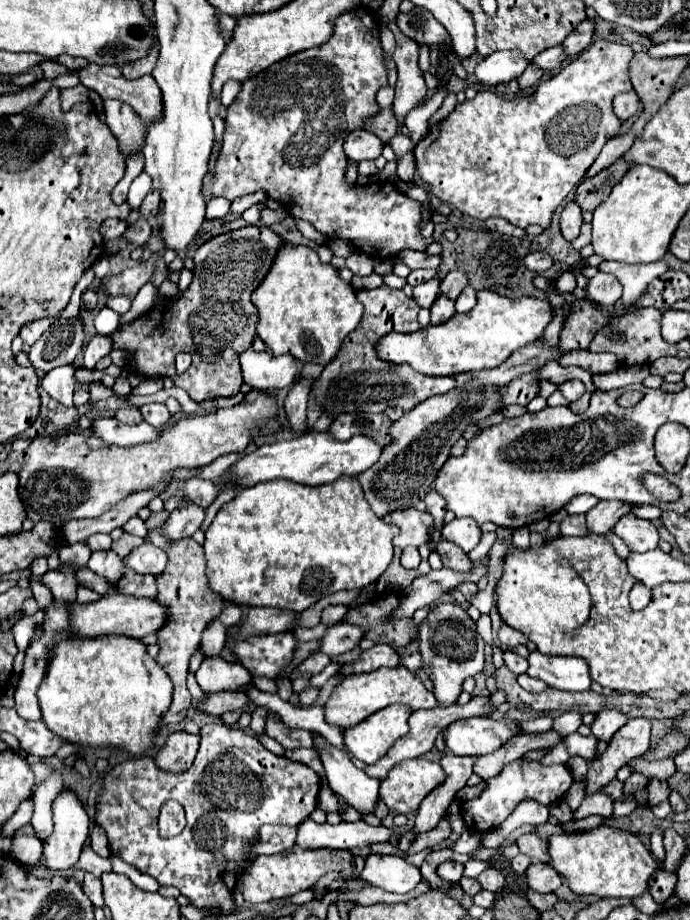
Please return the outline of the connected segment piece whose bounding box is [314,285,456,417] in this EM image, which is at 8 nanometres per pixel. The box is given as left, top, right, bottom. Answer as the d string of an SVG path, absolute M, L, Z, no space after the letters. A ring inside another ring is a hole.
M388 285L378 289L360 289L356 291L356 297L364 305L364 317L360 325L344 339L336 359L324 367L322 375L314 383L314 401L324 413L336 417L342 413L366 411L370 405L378 403L384 403L386 407L396 405L404 411L410 411L424 399L456 389L454 377L426 377L418 371L412 371L412 367L406 367L406 363L394 365L376 355L376 341L382 339L384 333L414 333L422 329L416 319L420 307L414 299L406 297L406 293L400 289L390 289Z

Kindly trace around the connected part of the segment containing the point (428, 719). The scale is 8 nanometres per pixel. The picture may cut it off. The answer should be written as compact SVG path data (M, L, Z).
M472 697L468 705L460 707L460 705L452 705L452 707L446 707L446 709L440 709L440 707L434 707L434 709L424 709L424 711L414 711L412 717L408 719L408 725L410 725L410 731L404 739L398 739L394 743L394 747L388 751L388 755L384 755L382 759L378 759L376 763L364 767L364 773L370 775L370 777L376 777L378 781L384 781L388 777L388 771L400 763L400 761L406 761L406 759L416 759L424 753L428 753L432 747L434 747L434 741L438 737L438 733L448 727L450 723L454 723L456 719L468 719L468 717L476 717L476 715L484 715L484 709L488 705L488 699L486 697Z

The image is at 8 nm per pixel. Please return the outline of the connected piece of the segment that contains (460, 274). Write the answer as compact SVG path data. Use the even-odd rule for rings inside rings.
M454 269L454 271L450 271L450 273L444 277L444 281L442 281L442 285L440 285L440 291L442 291L444 295L448 295L452 301L456 301L458 295L462 293L462 289L464 289L466 285L468 285L468 277L464 275L464 271Z

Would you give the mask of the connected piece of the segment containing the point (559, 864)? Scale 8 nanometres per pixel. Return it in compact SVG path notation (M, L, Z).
M602 825L580 835L554 835L548 839L552 867L566 877L568 887L576 895L626 897L634 899L648 891L650 879L658 871L658 861L632 833Z

